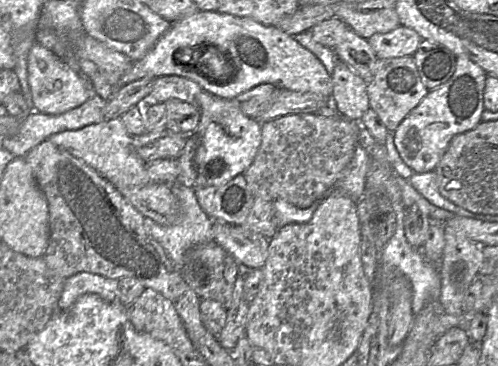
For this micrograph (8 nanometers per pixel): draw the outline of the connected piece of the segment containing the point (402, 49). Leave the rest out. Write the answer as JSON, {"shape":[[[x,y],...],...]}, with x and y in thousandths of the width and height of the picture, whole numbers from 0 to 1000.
{"shape":[[[809,68],[739,104],[741,123],[759,161],[829,153],[845,112],[847,104],[837,87]]]}

